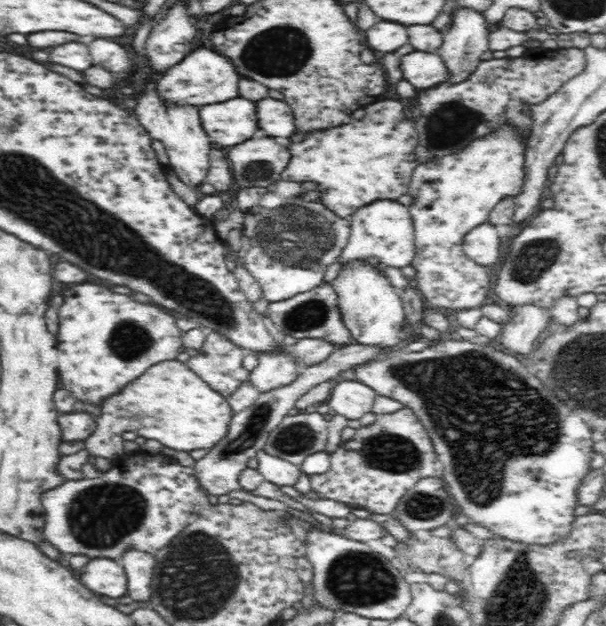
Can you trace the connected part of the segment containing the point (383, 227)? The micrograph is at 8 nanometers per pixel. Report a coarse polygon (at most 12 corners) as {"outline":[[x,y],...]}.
{"outline":[[377,201],[349,217],[350,237],[323,285],[347,260],[410,265],[407,206]]}

